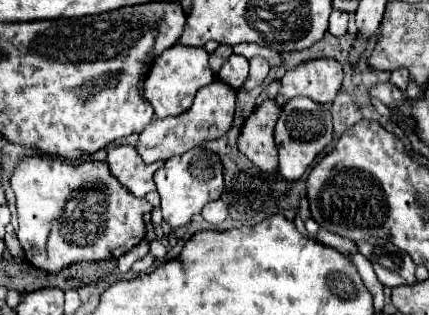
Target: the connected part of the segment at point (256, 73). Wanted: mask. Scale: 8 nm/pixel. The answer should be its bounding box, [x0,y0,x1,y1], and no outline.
[242,57,270,91]

